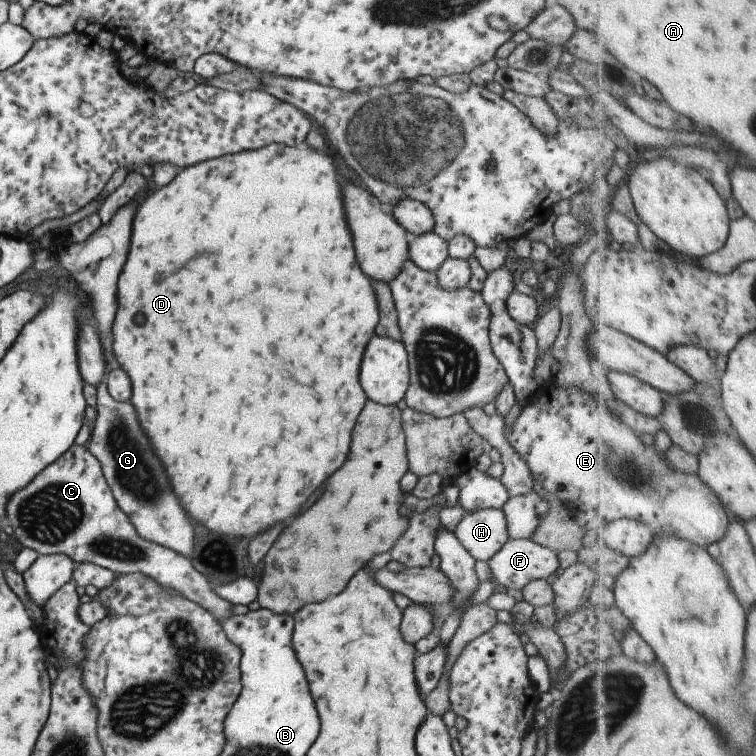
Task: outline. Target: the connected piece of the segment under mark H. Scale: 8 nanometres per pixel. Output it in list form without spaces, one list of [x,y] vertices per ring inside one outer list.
[[[495,508],[465,513],[453,532],[474,560],[489,560],[508,539],[505,516]]]

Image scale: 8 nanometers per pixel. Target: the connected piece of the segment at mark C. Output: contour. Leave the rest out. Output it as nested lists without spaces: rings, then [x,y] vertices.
[[[71,445],[25,488],[13,492],[5,504],[5,517],[22,548],[31,548],[38,555],[65,554],[75,565],[91,562],[117,575],[139,572],[199,604],[216,621],[231,616],[231,604],[213,592],[214,586],[193,568],[188,557],[146,541],[135,532],[115,504],[99,461],[82,446]]]

